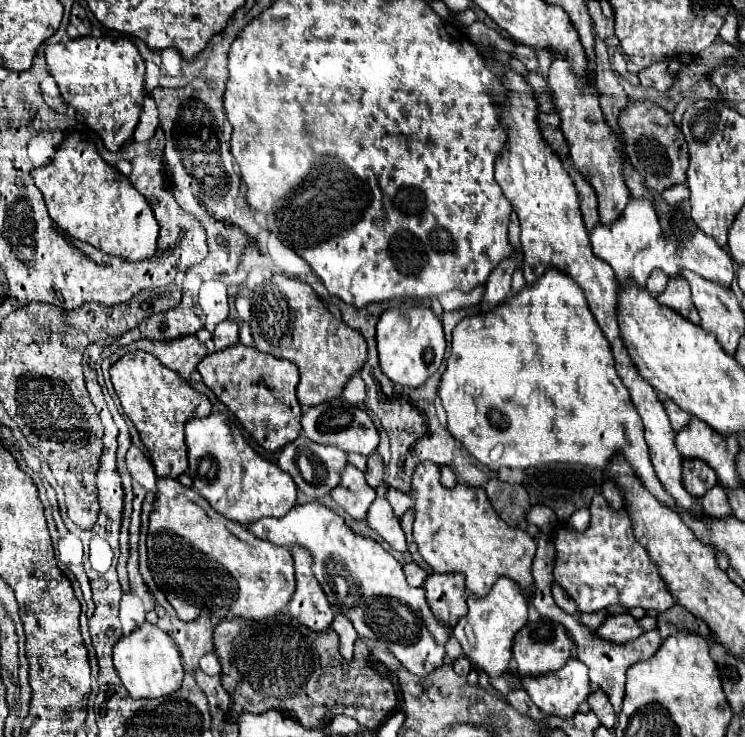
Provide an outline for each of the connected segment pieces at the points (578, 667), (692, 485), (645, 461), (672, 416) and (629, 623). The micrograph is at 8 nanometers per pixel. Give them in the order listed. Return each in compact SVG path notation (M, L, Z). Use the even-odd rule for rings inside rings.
M569 658L553 676L541 676L541 680L521 678L521 684L545 716L571 718L591 694L587 666L577 658Z
M685 460L683 462L683 484L691 496L701 498L707 490L711 490L717 484L717 474L713 472L713 468L709 468L701 460Z
M549 270L547 274L543 274L539 278L539 282L535 286L525 286L517 296L513 296L507 304L501 304L499 308L487 312L487 314L475 314L469 318L463 318L455 328L453 328L453 344L451 344L451 354L447 358L447 366L445 372L441 376L441 388L439 388L439 396L443 402L443 408L447 412L447 420L449 420L449 432L465 446L465 450L477 458L481 464L485 464L487 468L491 468L493 472L497 472L501 466L505 468L531 468L531 466L541 466L541 464L559 464L559 462L567 462L567 464L585 464L585 466L595 466L595 468L605 468L607 460L615 454L615 452L623 452L627 456L627 460L631 462L635 474L643 480L645 488L649 488L651 494L655 494L661 502L665 502L667 506L675 508L675 502L671 500L671 496L665 494L663 486L659 484L653 466L649 462L649 454L647 454L647 444L643 438L643 424L639 420L639 414L635 412L631 400L629 400L629 392L623 386L621 378L615 372L615 360L613 360L613 352L597 324L597 320L593 318L587 300L583 296L583 290L569 278L569 276L561 276L559 270ZM503 444L503 456L497 462L489 460L489 452L493 446Z
M667 400L667 402L665 402L665 410L667 410L667 414L669 414L669 420L671 420L675 432L683 430L683 428L691 422L691 414L689 414L689 412L683 412L673 400Z
M629 614L619 616L607 616L605 622L595 630L595 634L601 640L613 642L613 644L627 644L629 640L635 640L643 634L643 630L637 626L637 620Z

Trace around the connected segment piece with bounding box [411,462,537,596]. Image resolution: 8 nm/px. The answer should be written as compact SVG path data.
M421 462L411 478L411 496L415 502L413 536L419 554L435 572L465 574L467 590L477 596L485 596L499 576L511 576L531 592L531 562L537 548L535 538L505 524L487 500L483 488L471 490L457 484L449 490L441 484L439 466L433 462Z

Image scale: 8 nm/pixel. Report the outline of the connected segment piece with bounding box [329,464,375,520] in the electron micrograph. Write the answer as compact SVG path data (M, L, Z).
M347 464L341 476L341 484L335 486L329 496L355 520L363 520L371 502L375 500L375 490L365 482L365 476L355 466Z

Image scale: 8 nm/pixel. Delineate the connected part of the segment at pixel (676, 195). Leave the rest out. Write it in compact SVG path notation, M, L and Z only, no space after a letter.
M679 184L668 188L661 194L662 198L671 206L689 199L690 191L686 184Z

